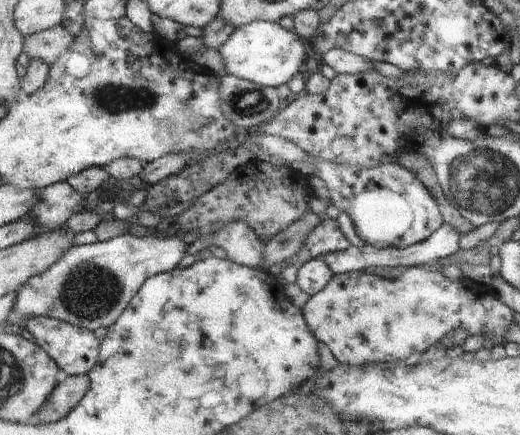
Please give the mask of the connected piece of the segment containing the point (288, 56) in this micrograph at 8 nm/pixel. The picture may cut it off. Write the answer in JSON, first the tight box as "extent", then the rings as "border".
{"extent":[217,20,306,87],"border":[[[260,20],[234,28],[230,37],[217,46],[228,74],[260,84],[278,87],[288,83],[306,61],[306,47],[294,31],[285,29],[279,22]]]}

